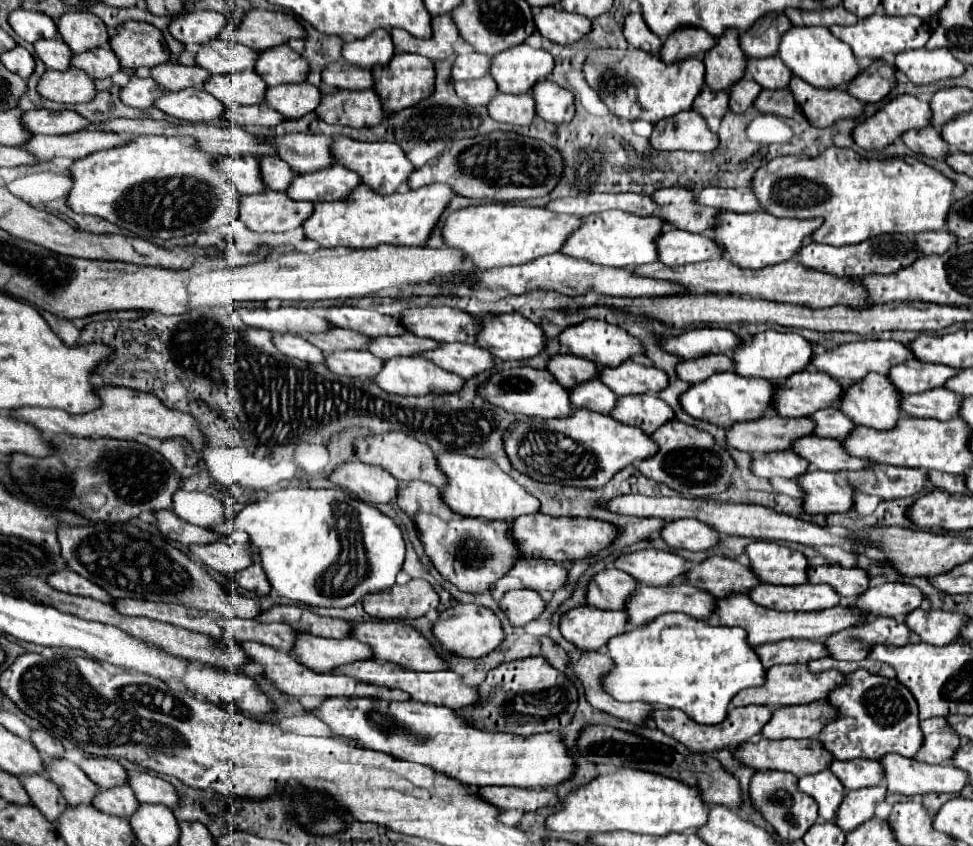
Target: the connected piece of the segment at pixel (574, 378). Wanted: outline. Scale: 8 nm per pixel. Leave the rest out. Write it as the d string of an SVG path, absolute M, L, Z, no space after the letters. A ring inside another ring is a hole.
M560 354L548 362L548 370L556 376L556 380L564 388L578 386L580 382L598 378L598 366L594 362L588 362L586 358L574 356L574 354Z

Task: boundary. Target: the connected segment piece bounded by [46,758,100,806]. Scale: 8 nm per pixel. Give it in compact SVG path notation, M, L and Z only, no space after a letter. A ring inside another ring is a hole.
M66 758L48 760L46 768L48 768L50 780L56 782L56 786L60 788L60 792L64 794L70 806L80 806L80 804L90 806L92 794L100 792L100 788L92 784L92 780L84 774L84 770L80 770L80 766L72 764Z

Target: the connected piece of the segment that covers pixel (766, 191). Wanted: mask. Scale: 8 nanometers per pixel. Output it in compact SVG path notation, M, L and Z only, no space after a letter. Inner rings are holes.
M826 148L818 156L778 156L754 172L750 190L756 194L756 198L760 198L760 206L764 206L764 212L772 216L800 220L822 218L822 226L816 228L812 232L812 238L808 240L832 246L860 244L880 234L918 234L928 230L944 230L944 218L950 204L954 202L954 182L942 176L936 168L912 156L896 156L892 160L868 160L852 148Z

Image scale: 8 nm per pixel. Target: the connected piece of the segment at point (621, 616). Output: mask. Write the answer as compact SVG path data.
M592 606L570 608L560 618L562 636L580 650L598 650L606 642L622 634L626 626L626 612L622 610L596 610Z

